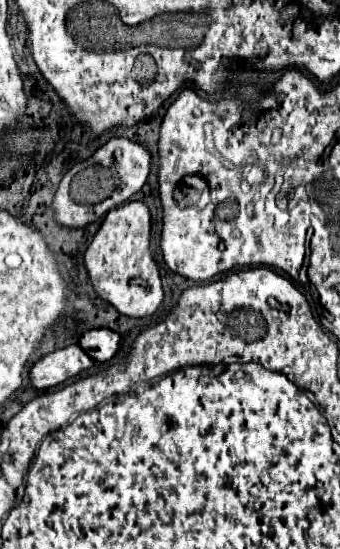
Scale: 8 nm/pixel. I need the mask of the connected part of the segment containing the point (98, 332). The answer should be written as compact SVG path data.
M91 329L81 337L79 345L85 349L89 357L97 359L99 363L105 363L119 353L121 341L123 337L111 329Z

